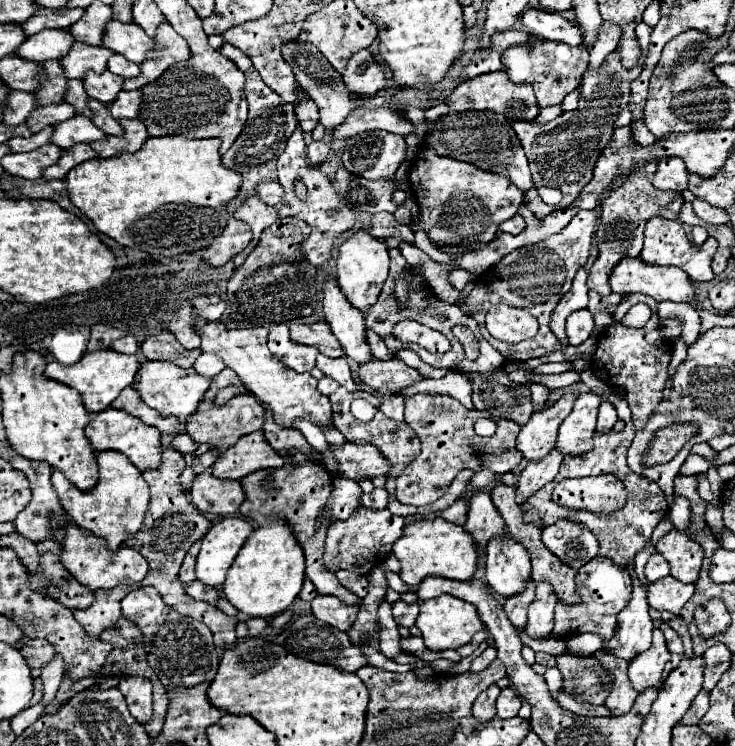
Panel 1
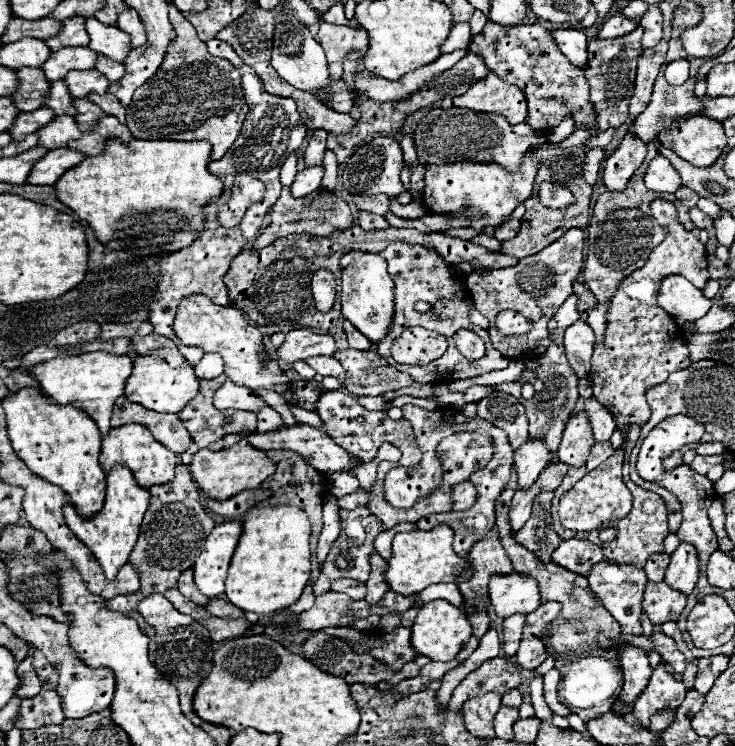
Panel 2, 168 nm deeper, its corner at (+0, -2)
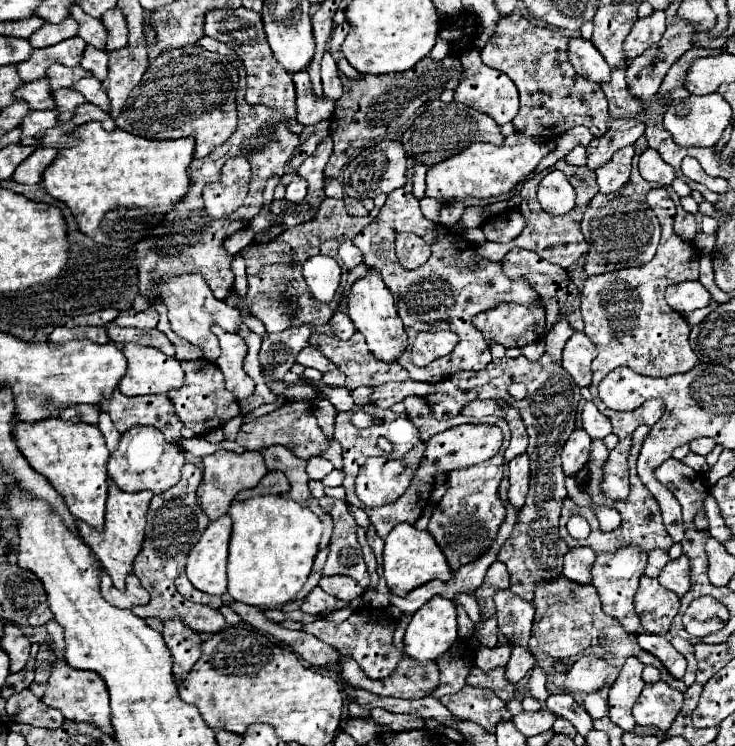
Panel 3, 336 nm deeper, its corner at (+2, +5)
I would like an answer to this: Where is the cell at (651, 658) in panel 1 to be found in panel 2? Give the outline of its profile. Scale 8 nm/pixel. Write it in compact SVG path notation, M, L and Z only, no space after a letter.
M660 664L658 668L654 668L650 684L634 704L634 716L644 728L648 728L652 714L664 710L676 710L684 702L684 696L686 686L682 682L676 682L672 674L664 670L664 664Z

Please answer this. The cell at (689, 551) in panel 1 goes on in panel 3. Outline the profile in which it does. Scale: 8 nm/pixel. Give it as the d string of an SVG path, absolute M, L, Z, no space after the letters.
M680 555L678 559L668 561L666 567L662 569L658 581L666 589L670 589L670 591L678 593L678 597L682 597L690 587L690 561L688 561L688 557Z

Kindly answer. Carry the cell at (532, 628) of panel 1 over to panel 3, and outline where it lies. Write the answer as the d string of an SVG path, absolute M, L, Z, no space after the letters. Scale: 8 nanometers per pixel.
M514 645L512 649L512 657L506 665L506 677L508 681L512 683L518 683L522 677L526 677L526 673L530 669L536 667L536 657L534 653L528 649L528 647L520 647L520 645Z

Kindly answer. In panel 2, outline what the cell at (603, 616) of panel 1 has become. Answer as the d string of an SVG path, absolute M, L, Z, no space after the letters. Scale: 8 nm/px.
M602 560L600 564L596 564L588 576L590 582L590 590L602 600L602 604L606 606L606 610L612 614L613 618L619 622L624 633L632 635L642 635L643 629L640 618L642 616L642 592L644 586L648 582L646 574L642 568L630 566L630 564L612 564L608 560Z

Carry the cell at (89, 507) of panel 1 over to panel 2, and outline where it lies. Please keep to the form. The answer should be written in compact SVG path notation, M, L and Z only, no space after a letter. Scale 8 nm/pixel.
M112 468L112 472L108 472L108 488L106 488L106 502L104 508L100 510L100 514L84 520L76 514L72 504L66 504L64 508L64 518L68 528L76 534L78 540L82 540L92 554L96 556L96 560L100 562L100 566L104 568L104 574L108 580L114 580L118 570L128 562L128 556L138 540L140 534L140 524L142 524L142 516L150 504L150 492L146 488L136 486L136 480L132 476L132 472L128 468Z

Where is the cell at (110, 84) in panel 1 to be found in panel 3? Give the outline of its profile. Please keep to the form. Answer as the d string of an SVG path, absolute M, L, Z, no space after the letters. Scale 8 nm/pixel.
M54 63L48 69L48 77L50 77L50 87L52 89L62 89L62 87L72 87L76 81L80 81L82 77L90 77L92 73L88 73L82 67L64 67L60 63Z

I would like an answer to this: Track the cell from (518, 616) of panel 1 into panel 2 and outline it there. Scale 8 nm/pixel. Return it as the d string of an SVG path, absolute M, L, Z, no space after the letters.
M510 616L510 618L504 620L502 644L504 644L506 658L516 656L518 642L520 642L520 636L522 636L522 628L524 628L524 616Z

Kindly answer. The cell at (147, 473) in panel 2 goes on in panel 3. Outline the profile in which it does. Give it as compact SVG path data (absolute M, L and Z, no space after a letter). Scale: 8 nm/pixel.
M130 427L122 437L114 453L110 453L108 459L108 475L114 479L114 483L128 493L150 489L154 493L162 493L170 487L174 487L180 479L180 467L184 465L184 451L168 441L164 441L162 433L154 427Z

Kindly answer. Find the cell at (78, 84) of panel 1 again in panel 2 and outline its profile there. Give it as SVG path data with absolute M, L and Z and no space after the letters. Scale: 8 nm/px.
M58 80L58 82L50 84L50 94L48 94L48 98L46 98L46 106L48 106L56 116L62 116L62 114L76 116L76 108L72 106L72 96L68 94L68 88L66 88L64 80Z

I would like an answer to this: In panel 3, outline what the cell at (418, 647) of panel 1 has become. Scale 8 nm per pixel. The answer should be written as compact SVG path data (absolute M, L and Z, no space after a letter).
M358 609L350 615L350 619L346 619L344 623L330 623L330 621L324 621L324 619L318 619L314 623L308 623L304 625L304 631L308 631L310 635L318 637L320 641L332 645L334 649L338 649L338 653L342 655L350 655L362 669L364 673L370 677L370 679L384 679L388 677L396 667L398 663L402 661L402 653L392 645L392 633L394 633L396 625L394 621L390 619L374 619L370 615L364 615L364 613L358 613Z

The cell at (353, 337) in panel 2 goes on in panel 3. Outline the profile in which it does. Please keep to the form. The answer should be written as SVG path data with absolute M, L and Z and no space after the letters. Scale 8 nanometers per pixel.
M336 311L336 313L334 313L334 317L330 319L330 327L332 327L334 335L340 337L340 339L350 339L350 337L356 333L354 323L352 323L350 317L346 317L346 313L342 313L342 311Z

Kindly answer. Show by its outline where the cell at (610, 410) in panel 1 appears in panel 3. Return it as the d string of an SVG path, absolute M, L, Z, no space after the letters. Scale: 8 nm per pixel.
M586 401L584 409L582 409L582 427L592 439L604 439L606 435L612 433L610 419L598 411L594 401Z

